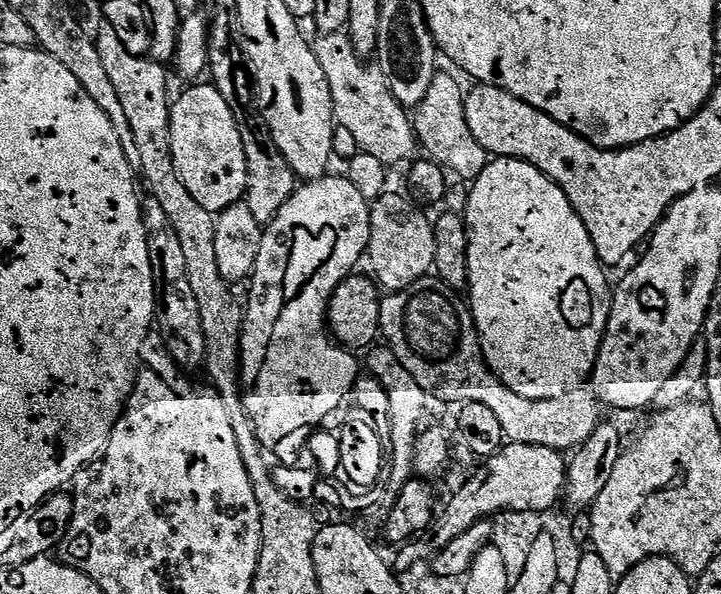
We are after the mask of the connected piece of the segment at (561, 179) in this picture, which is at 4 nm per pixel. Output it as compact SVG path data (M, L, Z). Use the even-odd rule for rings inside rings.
M482 83L472 87L476 88L467 89L464 103L465 122L470 136L482 138L480 148L485 153L492 156L513 156L514 159L533 164L543 176L550 177L566 196L572 196L572 200L576 200L576 208L584 212L588 228L592 228L592 241L596 253L600 255L601 264L607 266L611 260L621 260L622 253L628 252L635 240L646 238L647 228L659 223L664 211L673 205L669 200L644 200L644 196L640 196L640 192L644 192L644 144L631 148L599 148L582 139L577 132L570 131L567 124L554 122L554 118L514 98L514 94L506 90Z

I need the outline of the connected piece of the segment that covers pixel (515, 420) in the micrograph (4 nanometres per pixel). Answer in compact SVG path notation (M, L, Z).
M492 372L488 375L489 387L486 394L489 401L485 404L494 412L501 430L507 439L514 443L528 443L538 447L546 447L553 450L568 448L576 450L587 445L591 435L598 431L598 406L594 399L591 387L584 386L579 390L573 390L562 394L562 398L546 398L545 400L527 400L522 398L516 400L515 396L508 396L504 392L502 378Z

